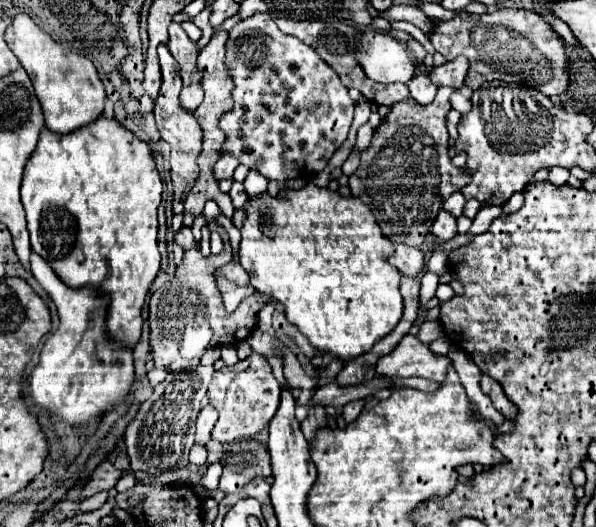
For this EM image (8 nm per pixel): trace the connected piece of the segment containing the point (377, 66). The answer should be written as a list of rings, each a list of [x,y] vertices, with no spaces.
[[[364,30],[356,42],[356,62],[364,68],[370,80],[380,84],[408,82],[414,76],[414,62],[406,46],[390,34]]]

